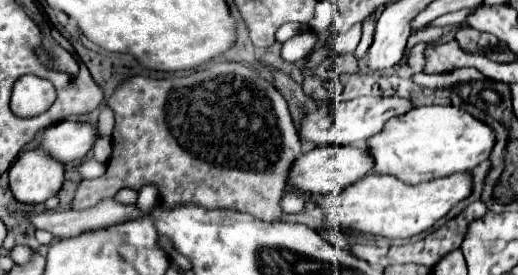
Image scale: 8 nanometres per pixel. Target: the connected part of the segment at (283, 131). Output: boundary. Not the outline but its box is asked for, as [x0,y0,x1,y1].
[72,62,300,222]

